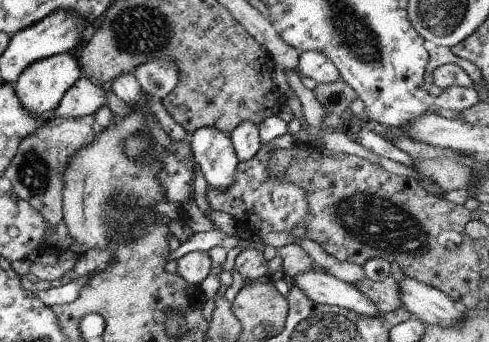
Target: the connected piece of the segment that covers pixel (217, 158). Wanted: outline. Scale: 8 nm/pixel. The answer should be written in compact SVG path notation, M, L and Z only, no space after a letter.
M201 127L188 138L193 161L198 164L208 188L220 191L234 183L238 161L226 133L215 127Z

